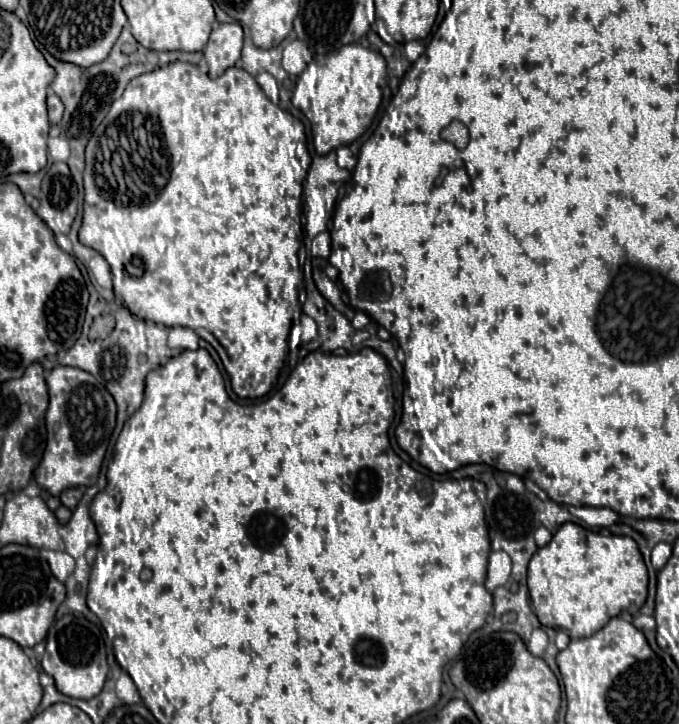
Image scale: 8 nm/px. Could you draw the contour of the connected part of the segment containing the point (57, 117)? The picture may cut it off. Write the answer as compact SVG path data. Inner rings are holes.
M48 90L48 116L50 116L50 124L60 124L62 120L62 114L64 114L64 104L60 102L60 98Z

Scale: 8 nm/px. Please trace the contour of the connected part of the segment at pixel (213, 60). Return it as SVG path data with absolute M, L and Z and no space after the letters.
M218 24L204 48L204 60L208 62L210 78L218 78L224 70L232 68L242 52L242 26Z

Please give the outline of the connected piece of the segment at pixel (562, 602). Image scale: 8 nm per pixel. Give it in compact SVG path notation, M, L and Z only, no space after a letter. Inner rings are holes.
M564 522L552 540L532 556L528 592L542 626L562 628L574 640L592 636L622 610L636 614L648 596L648 572L634 538L602 536L576 522Z

